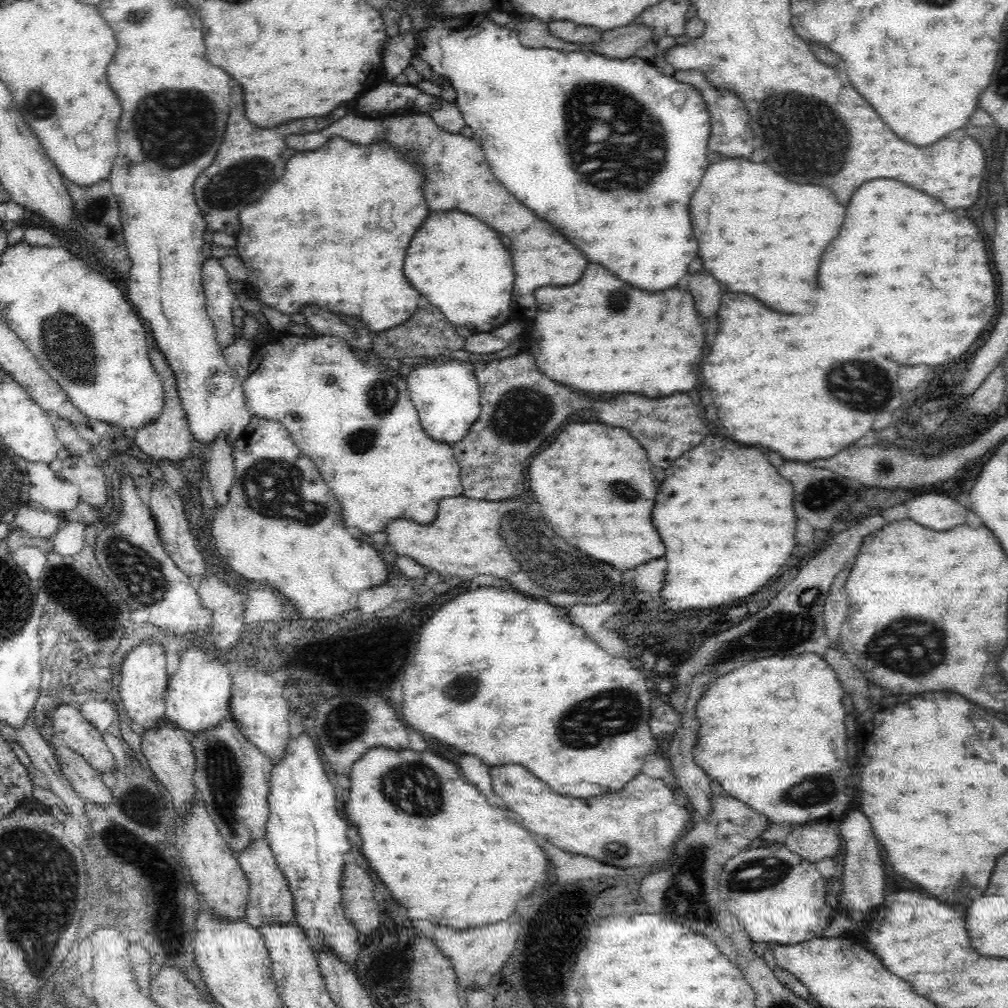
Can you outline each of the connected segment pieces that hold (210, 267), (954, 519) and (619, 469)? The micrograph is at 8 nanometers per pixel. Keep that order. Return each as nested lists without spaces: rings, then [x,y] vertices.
[[[213,256],[206,258],[201,273],[205,296],[205,309],[214,325],[219,347],[228,347],[235,340],[235,326],[232,321],[232,304],[236,294],[228,285],[228,273],[220,260]]]
[[[922,492],[905,505],[910,519],[932,530],[948,530],[966,522],[966,508],[948,496]]]
[[[570,424],[560,432],[556,442],[538,454],[530,464],[530,488],[544,506],[542,514],[548,518],[556,534],[572,546],[588,552],[588,556],[612,564],[616,570],[634,570],[640,564],[662,558],[666,546],[652,526],[652,506],[656,500],[656,484],[642,446],[628,434],[628,430],[606,424]]]

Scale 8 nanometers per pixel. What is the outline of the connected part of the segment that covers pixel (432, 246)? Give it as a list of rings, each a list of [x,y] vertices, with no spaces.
[[[432,212],[428,222],[424,222],[424,226],[414,234],[410,242],[404,274],[410,286],[414,286],[432,306],[440,308],[442,314],[455,326],[465,326],[472,332],[492,333],[504,326],[510,318],[510,296],[514,284],[512,256],[500,244],[498,234],[470,214]]]

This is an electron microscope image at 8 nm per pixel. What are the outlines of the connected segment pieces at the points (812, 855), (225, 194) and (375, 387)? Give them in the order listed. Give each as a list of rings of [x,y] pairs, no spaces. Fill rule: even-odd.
[[[812,823],[795,825],[784,842],[788,850],[798,856],[817,864],[823,858],[833,858],[838,854],[841,837],[830,827]]]
[[[232,88],[232,102],[230,102],[230,120],[226,128],[224,142],[218,150],[216,160],[204,174],[198,176],[194,186],[194,196],[200,206],[200,211],[206,219],[207,230],[214,232],[224,231],[229,235],[236,236],[243,230],[240,222],[240,210],[250,206],[256,198],[260,198],[274,182],[278,182],[284,174],[284,162],[282,152],[286,150],[284,136],[298,134],[300,130],[306,130],[306,120],[292,120],[284,122],[276,128],[264,130],[258,126],[252,126],[252,122],[244,116],[244,96],[242,88]],[[300,128],[300,130],[298,130]]]
[[[322,335],[318,338],[314,336],[274,336],[274,338],[266,345],[254,351],[254,356],[250,360],[250,372],[248,378],[243,380],[243,395],[247,404],[248,412],[251,416],[269,421],[278,421],[284,425],[284,428],[290,433],[291,439],[295,445],[306,455],[309,456],[313,463],[320,468],[320,474],[324,482],[332,488],[332,492],[336,494],[336,498],[340,500],[342,508],[344,508],[344,524],[346,526],[356,526],[358,530],[366,532],[366,534],[374,534],[374,532],[384,532],[386,526],[390,522],[394,522],[396,518],[414,518],[414,522],[420,524],[432,524],[436,520],[438,514],[438,502],[442,498],[448,496],[460,496],[462,494],[463,484],[460,478],[460,468],[458,461],[455,459],[453,448],[447,442],[438,442],[432,440],[421,426],[421,420],[417,413],[415,404],[411,401],[410,393],[406,381],[392,374],[384,374],[378,370],[376,364],[364,362],[366,356],[359,354],[357,350],[350,350],[348,344],[338,338],[338,336]]]

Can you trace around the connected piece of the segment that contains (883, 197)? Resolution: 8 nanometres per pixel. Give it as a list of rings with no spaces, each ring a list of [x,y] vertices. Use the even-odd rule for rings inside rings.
[[[874,180],[874,182],[866,182],[864,186],[860,186],[856,190],[856,194],[852,196],[852,200],[846,208],[846,220],[842,224],[840,234],[830,242],[830,246],[826,248],[826,252],[822,256],[822,264],[820,264],[820,272],[818,272],[818,284],[820,284],[822,290],[830,292],[836,300],[856,304],[862,312],[866,312],[874,320],[874,324],[880,322],[882,326],[886,326],[886,332],[890,334],[890,344],[886,344],[890,360],[896,360],[902,366],[916,366],[916,364],[938,366],[938,364],[944,364],[948,360],[954,360],[956,356],[964,354],[974,344],[974,340],[982,334],[982,330],[990,324],[990,320],[996,314],[996,280],[994,280],[992,270],[990,270],[990,260],[988,260],[986,244],[980,236],[980,230],[974,226],[974,222],[970,218],[956,216],[954,212],[946,210],[940,202],[930,200],[928,194],[918,192],[914,188],[908,188],[908,186],[904,186],[902,182],[896,182],[896,180]],[[960,240],[964,240],[962,250],[958,248]]]

